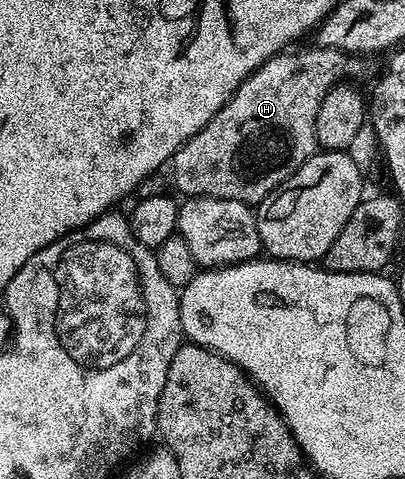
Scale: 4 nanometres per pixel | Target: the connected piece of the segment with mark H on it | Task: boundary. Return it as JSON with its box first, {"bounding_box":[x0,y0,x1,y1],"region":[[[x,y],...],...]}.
{"bounding_box":[170,46,364,206],"region":[[[311,46],[305,52],[296,52],[293,56],[289,54],[281,54],[271,56],[260,68],[255,68],[248,77],[241,82],[238,90],[226,102],[226,106],[222,106],[222,110],[218,110],[218,114],[214,114],[214,118],[210,118],[210,122],[206,122],[206,126],[202,126],[202,130],[198,130],[198,134],[194,134],[187,142],[172,155],[170,161],[170,180],[181,192],[181,197],[191,198],[194,196],[213,196],[214,198],[226,198],[227,200],[237,200],[249,206],[259,205],[260,201],[273,195],[276,189],[280,187],[284,181],[291,176],[307,162],[311,156],[315,156],[318,148],[314,143],[316,135],[316,115],[318,114],[318,106],[322,106],[322,98],[326,98],[326,94],[336,84],[341,82],[352,82],[364,72],[364,64],[359,55],[343,52],[341,48],[322,48],[319,46]]]}

